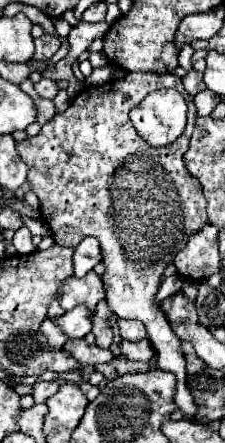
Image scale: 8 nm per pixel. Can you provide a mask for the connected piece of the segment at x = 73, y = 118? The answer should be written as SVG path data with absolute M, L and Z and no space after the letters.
M128 73L120 81L116 79L100 87L86 87L72 99L70 107L64 113L56 113L52 121L42 125L42 131L36 137L18 141L16 151L20 159L28 165L28 181L32 185L32 191L40 199L40 211L52 231L54 241L62 247L76 247L84 237L96 237L100 241L106 265L106 275L102 279L106 287L108 307L118 317L138 319L146 325L148 339L158 355L158 367L176 375L174 401L184 415L192 417L196 413L196 403L186 387L186 367L180 349L180 339L172 333L160 305L152 299L158 291L160 277L164 269L172 263L174 255L184 247L188 237L200 231L208 221L202 187L198 179L194 179L186 171L182 161L198 115L192 97L188 97L188 123L184 133L170 147L150 147L142 143L142 139L138 139L138 133L134 131L134 125L128 119L128 113L148 93L158 89L176 89L180 95L186 95L180 77L174 77L170 73Z

